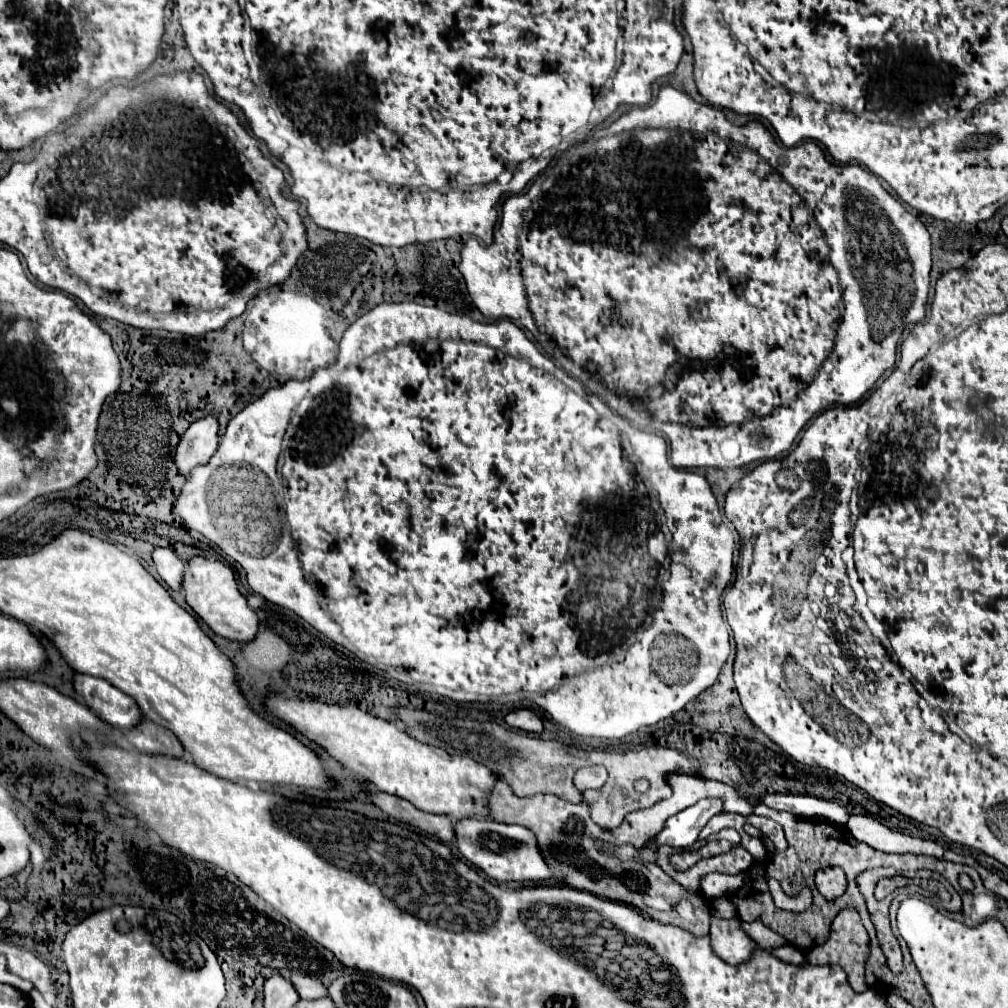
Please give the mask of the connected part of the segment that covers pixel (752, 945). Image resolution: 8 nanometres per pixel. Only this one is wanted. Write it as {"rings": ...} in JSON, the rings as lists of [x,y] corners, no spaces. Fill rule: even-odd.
{"rings":[[[711,919],[711,947],[729,965],[747,963],[759,945],[741,929],[739,919]]]}

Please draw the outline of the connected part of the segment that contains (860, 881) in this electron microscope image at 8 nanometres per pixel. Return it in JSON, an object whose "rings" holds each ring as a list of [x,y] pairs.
{"rings":[[[879,867],[879,869],[863,871],[863,873],[857,877],[857,887],[859,887],[859,891],[863,893],[863,897],[865,897],[867,907],[869,907],[871,913],[877,911],[877,913],[881,915],[881,909],[875,909],[875,907],[881,907],[881,903],[873,897],[873,889],[875,889],[877,881],[879,881],[881,877],[885,877],[885,875],[893,875],[893,871],[887,871],[887,869],[883,869],[883,867]]]}

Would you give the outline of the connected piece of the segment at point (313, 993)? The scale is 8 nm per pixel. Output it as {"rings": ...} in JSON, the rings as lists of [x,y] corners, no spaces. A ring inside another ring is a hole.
{"rings":[[[293,975],[291,981],[297,987],[297,993],[299,993],[301,999],[321,999],[321,997],[327,997],[327,987],[319,979],[315,979],[315,977]]]}

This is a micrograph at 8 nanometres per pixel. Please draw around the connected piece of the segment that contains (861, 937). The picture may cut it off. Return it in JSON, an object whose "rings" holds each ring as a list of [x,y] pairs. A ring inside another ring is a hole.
{"rings":[[[841,911],[831,925],[829,939],[821,947],[811,949],[811,953],[807,953],[807,961],[811,965],[839,965],[847,973],[847,979],[853,991],[865,991],[867,989],[865,979],[863,979],[865,955],[869,955],[869,937],[867,937],[865,927],[861,927],[861,919],[857,911]]]}

